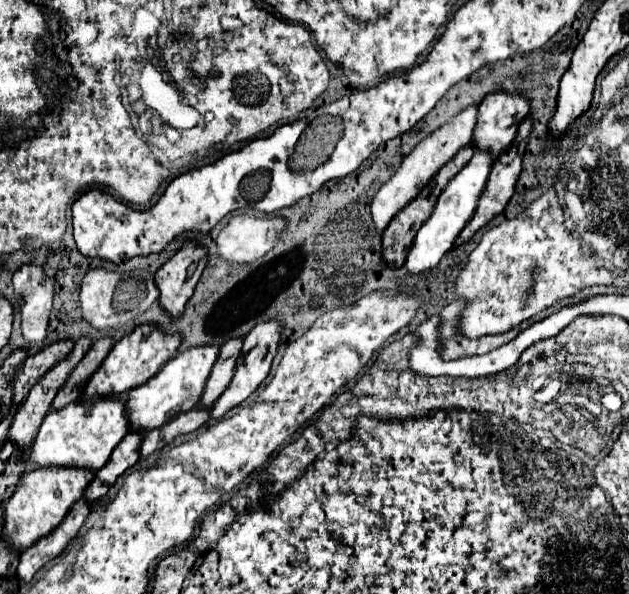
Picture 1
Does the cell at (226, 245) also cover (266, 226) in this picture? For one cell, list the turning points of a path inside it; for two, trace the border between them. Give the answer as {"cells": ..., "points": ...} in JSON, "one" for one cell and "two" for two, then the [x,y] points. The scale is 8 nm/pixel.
{"cells":"one","points":[[245,235]]}

